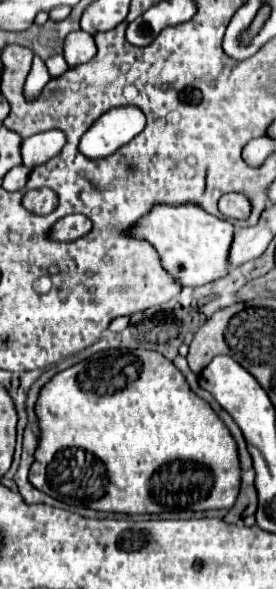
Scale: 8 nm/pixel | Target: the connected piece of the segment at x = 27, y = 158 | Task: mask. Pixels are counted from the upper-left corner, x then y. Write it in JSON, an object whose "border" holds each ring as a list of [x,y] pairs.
{"border":[[[56,129],[40,133],[40,135],[32,135],[32,137],[24,139],[24,143],[22,143],[22,159],[24,159],[22,163],[28,169],[34,169],[40,163],[46,163],[58,155],[65,144],[66,137]]]}

